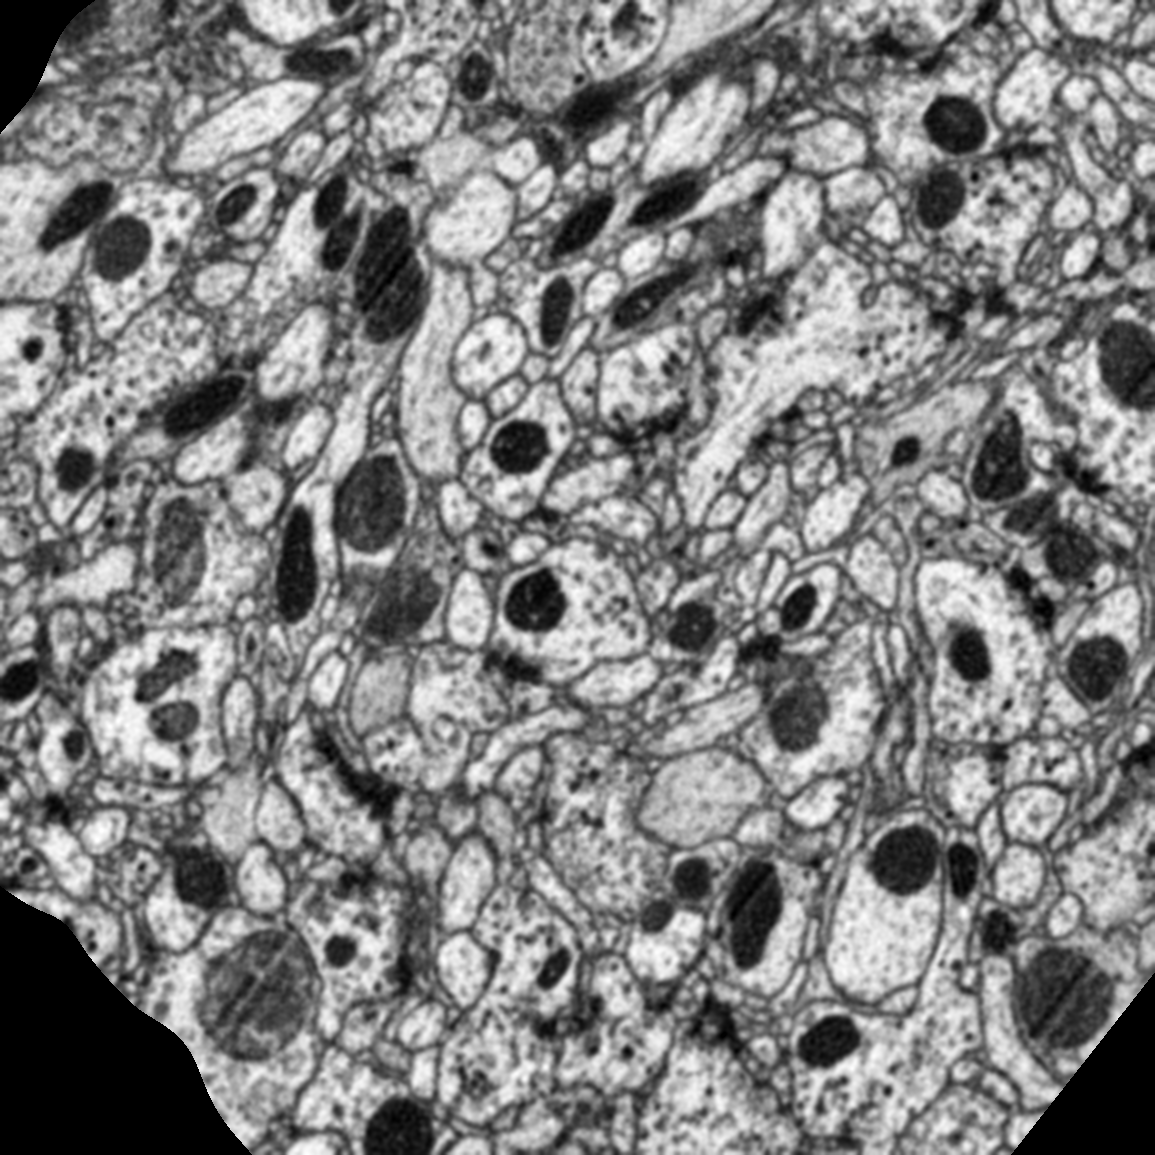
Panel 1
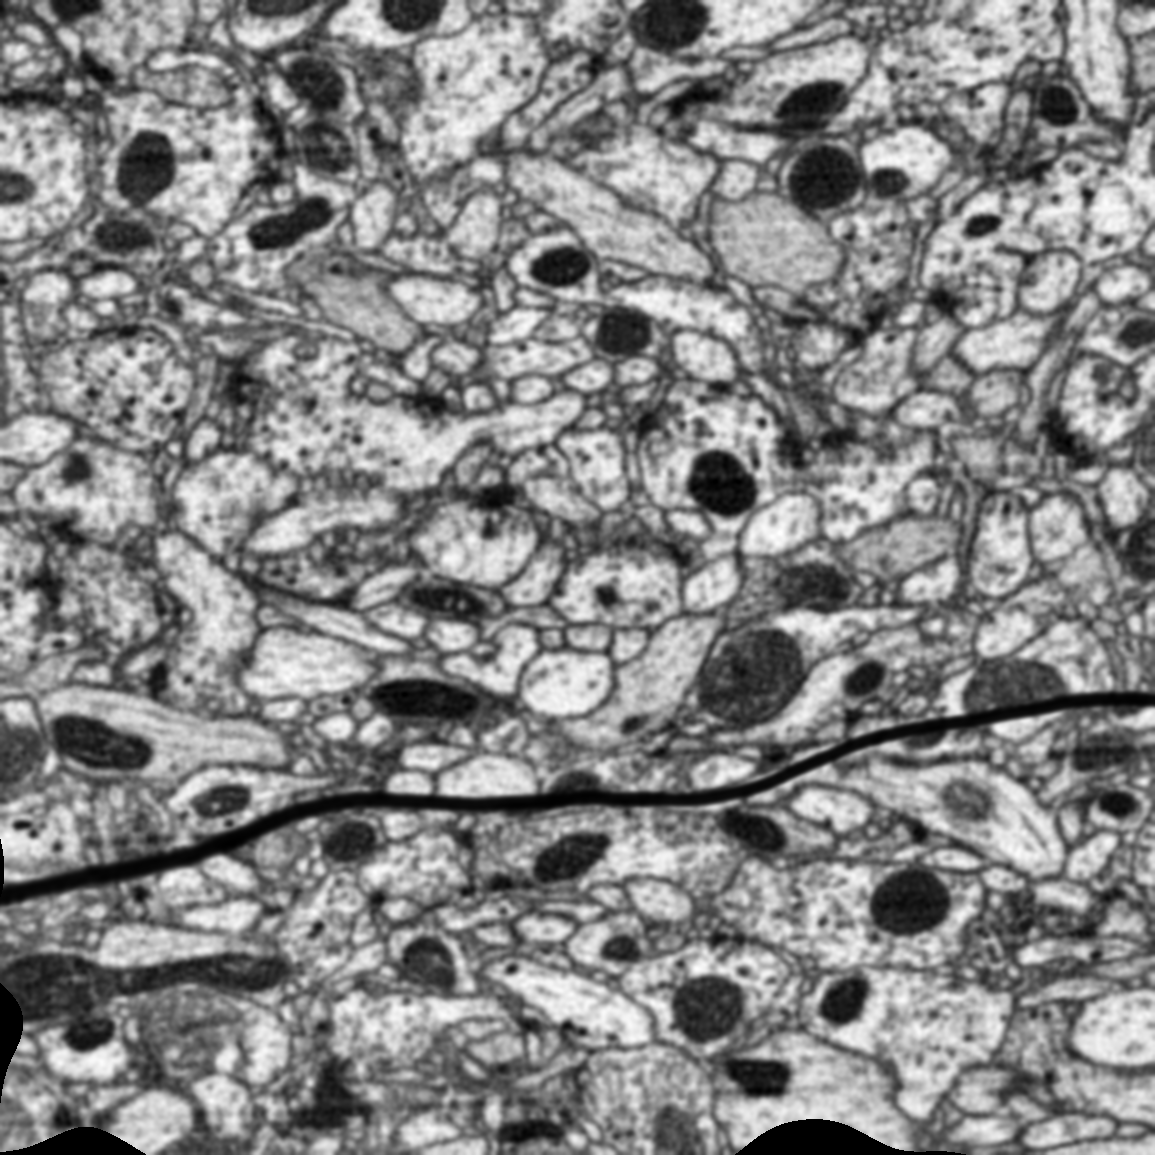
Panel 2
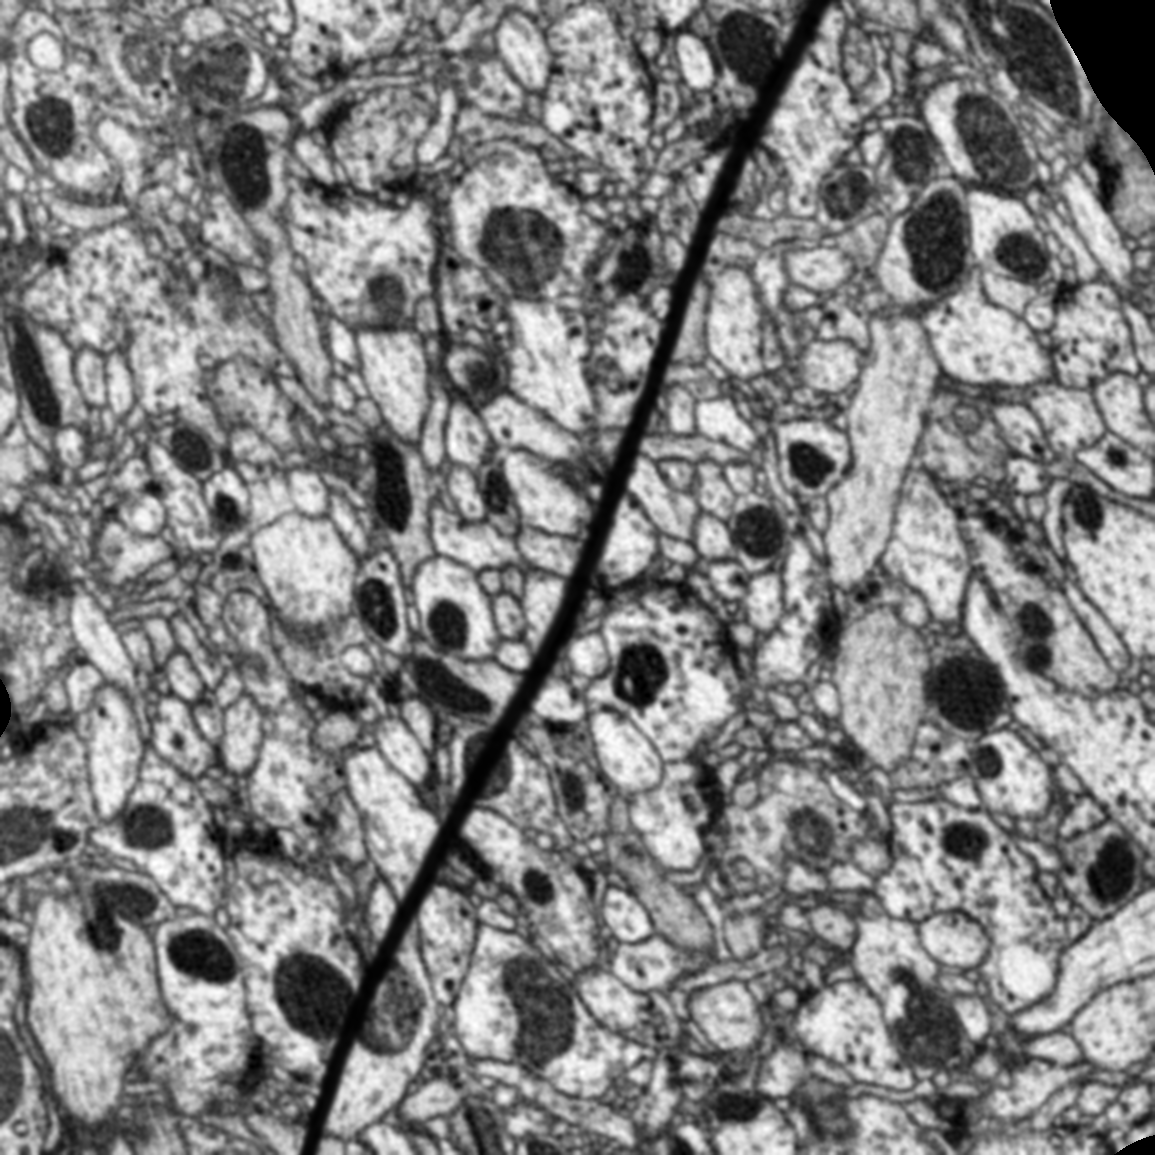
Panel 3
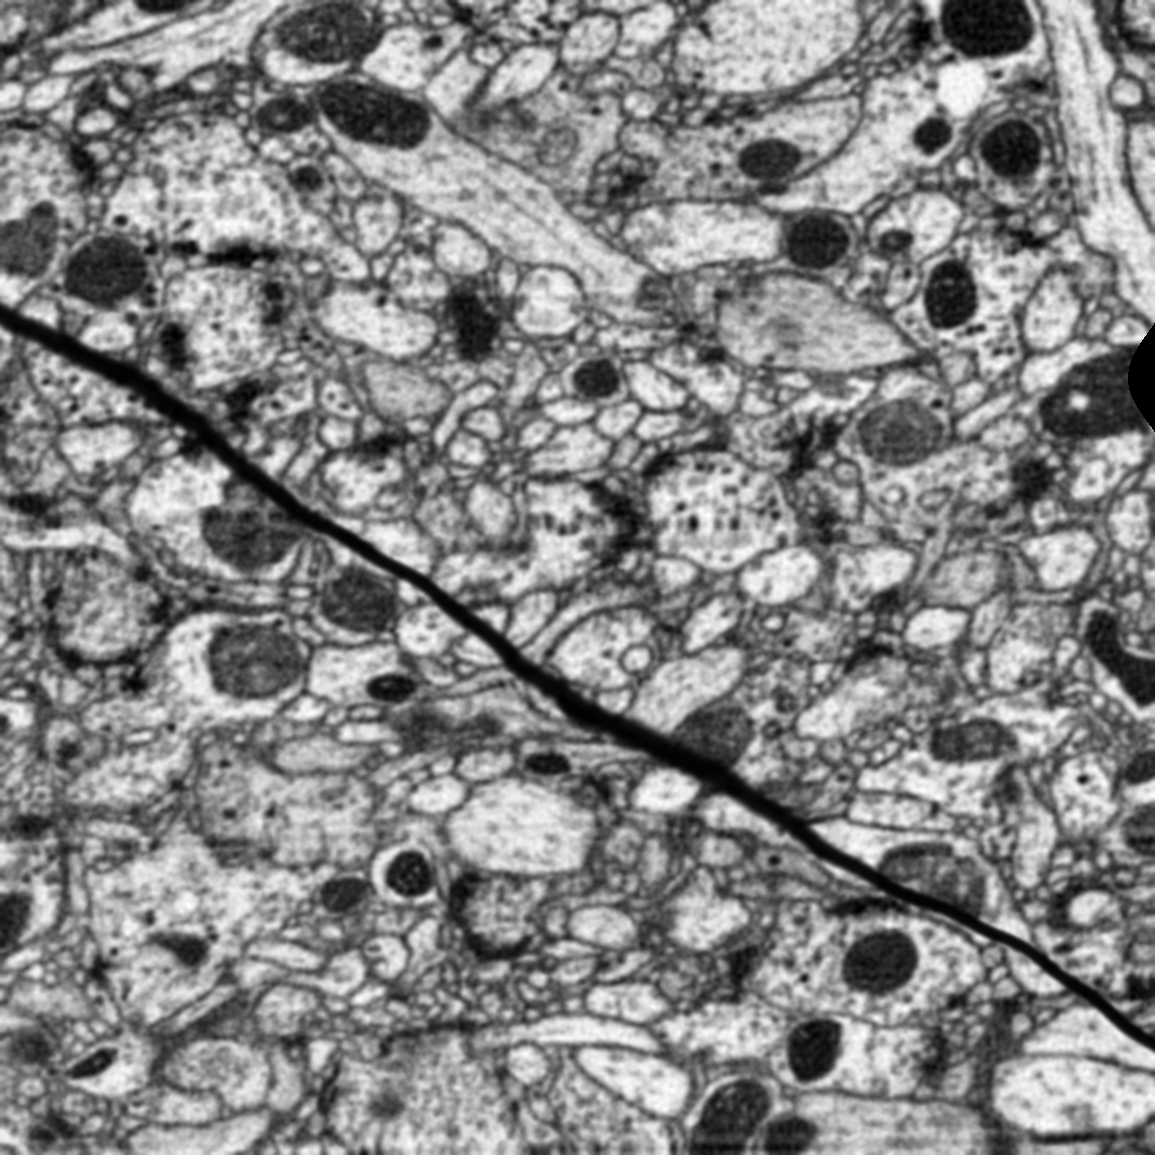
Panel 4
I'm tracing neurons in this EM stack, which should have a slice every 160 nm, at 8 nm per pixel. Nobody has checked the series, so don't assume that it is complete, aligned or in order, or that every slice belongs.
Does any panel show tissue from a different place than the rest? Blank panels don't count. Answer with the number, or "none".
none

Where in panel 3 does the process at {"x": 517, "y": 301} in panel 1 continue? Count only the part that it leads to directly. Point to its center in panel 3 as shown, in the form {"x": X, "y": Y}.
{"x": 481, "y": 548}

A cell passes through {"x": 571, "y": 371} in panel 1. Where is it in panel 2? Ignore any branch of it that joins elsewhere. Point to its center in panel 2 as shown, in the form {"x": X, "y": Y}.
{"x": 534, "y": 587}

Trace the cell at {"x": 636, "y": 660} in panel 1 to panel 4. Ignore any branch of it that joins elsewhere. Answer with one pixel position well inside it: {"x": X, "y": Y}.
{"x": 655, "y": 387}

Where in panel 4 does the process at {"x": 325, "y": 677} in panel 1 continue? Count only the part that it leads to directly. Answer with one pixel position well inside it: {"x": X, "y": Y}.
{"x": 931, "y": 627}

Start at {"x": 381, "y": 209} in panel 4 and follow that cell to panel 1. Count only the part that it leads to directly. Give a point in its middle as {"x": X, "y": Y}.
{"x": 941, "y": 496}

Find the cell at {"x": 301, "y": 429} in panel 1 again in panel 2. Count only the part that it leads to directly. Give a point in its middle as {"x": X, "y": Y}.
{"x": 712, "y": 771}

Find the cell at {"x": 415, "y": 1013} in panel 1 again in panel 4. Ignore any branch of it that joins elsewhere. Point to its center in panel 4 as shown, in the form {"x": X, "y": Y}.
{"x": 1131, "y": 330}

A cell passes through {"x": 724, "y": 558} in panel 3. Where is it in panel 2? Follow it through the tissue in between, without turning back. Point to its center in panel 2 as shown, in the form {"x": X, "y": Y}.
{"x": 593, "y": 377}

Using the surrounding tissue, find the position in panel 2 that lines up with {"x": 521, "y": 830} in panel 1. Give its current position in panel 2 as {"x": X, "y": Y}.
{"x": 897, "y": 347}

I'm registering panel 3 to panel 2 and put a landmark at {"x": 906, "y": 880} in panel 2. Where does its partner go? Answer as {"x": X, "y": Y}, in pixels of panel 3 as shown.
{"x": 334, "y": 988}

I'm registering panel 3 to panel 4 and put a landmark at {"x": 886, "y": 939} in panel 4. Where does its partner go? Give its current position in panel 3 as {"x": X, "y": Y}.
{"x": 340, "y": 991}

